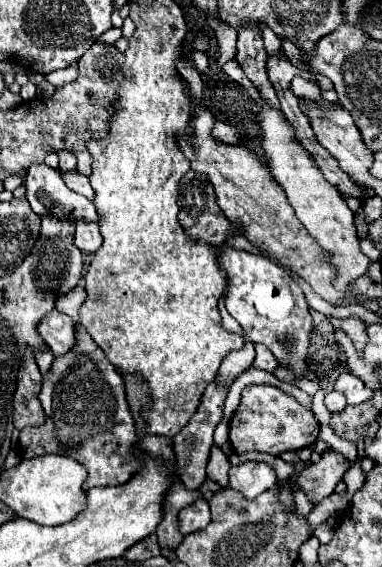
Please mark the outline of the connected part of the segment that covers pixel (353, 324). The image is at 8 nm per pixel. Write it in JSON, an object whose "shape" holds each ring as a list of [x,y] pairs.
{"shape":[[[333,319],[331,321],[333,327],[339,327],[343,325],[343,329],[347,329],[347,333],[351,333],[351,337],[355,337],[355,343],[357,345],[363,345],[363,321],[359,319]]]}

